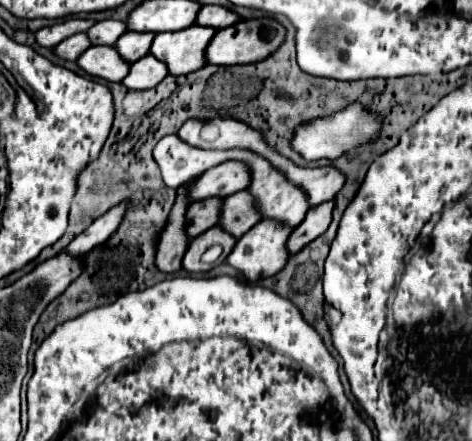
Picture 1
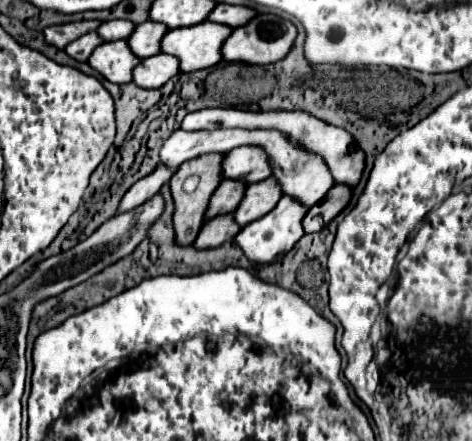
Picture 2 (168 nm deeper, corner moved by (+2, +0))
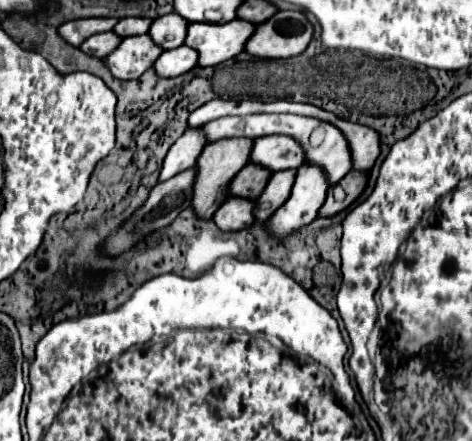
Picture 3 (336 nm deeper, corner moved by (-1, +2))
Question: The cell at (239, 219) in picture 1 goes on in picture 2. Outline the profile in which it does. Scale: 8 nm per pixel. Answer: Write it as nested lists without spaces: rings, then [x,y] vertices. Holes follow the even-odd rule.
[[[267,178],[257,184],[249,184],[245,192],[245,200],[241,200],[239,208],[235,210],[235,220],[239,226],[247,226],[249,222],[263,218],[267,212],[271,212],[279,198],[281,198],[281,186],[277,178]]]

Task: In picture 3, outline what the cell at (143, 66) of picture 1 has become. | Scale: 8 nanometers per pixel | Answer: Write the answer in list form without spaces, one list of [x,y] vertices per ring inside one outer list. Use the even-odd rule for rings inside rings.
[[[180,46],[174,50],[162,52],[152,68],[162,78],[174,78],[174,76],[180,76],[180,74],[192,70],[196,66],[196,60],[198,60],[196,50],[192,50],[188,46]]]

